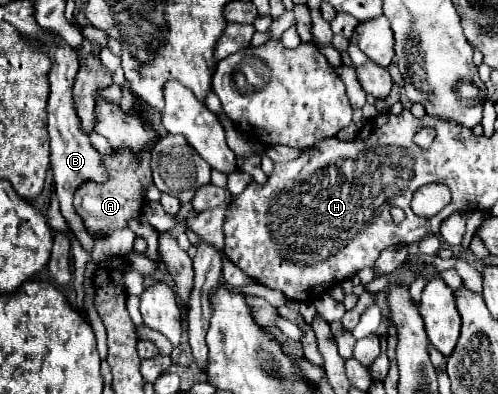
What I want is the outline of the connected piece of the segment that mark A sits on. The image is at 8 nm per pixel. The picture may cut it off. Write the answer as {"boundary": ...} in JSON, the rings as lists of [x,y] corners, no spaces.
{"boundary":[[[115,152],[111,156],[103,156],[103,162],[107,162],[107,170],[111,174],[107,184],[95,184],[87,182],[75,192],[75,212],[83,218],[87,232],[95,230],[117,230],[117,228],[127,228],[129,218],[137,218],[143,208],[143,188],[153,184],[151,178],[151,166],[149,166],[149,152],[141,154],[135,158],[129,152]]]}

